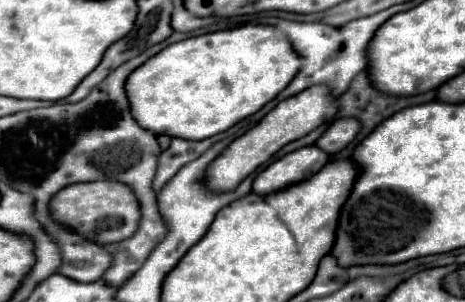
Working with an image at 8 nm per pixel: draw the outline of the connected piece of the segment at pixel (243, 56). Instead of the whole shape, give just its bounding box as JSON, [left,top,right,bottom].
[126,23,300,141]

